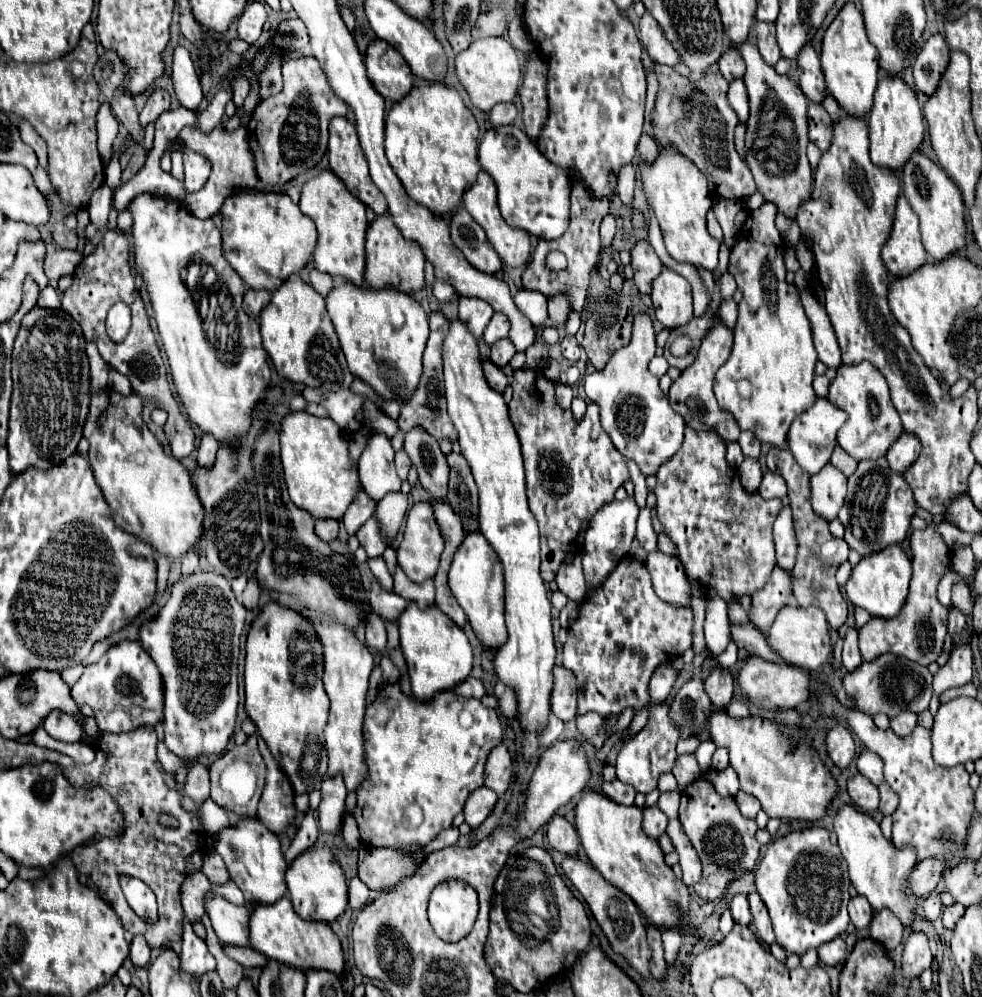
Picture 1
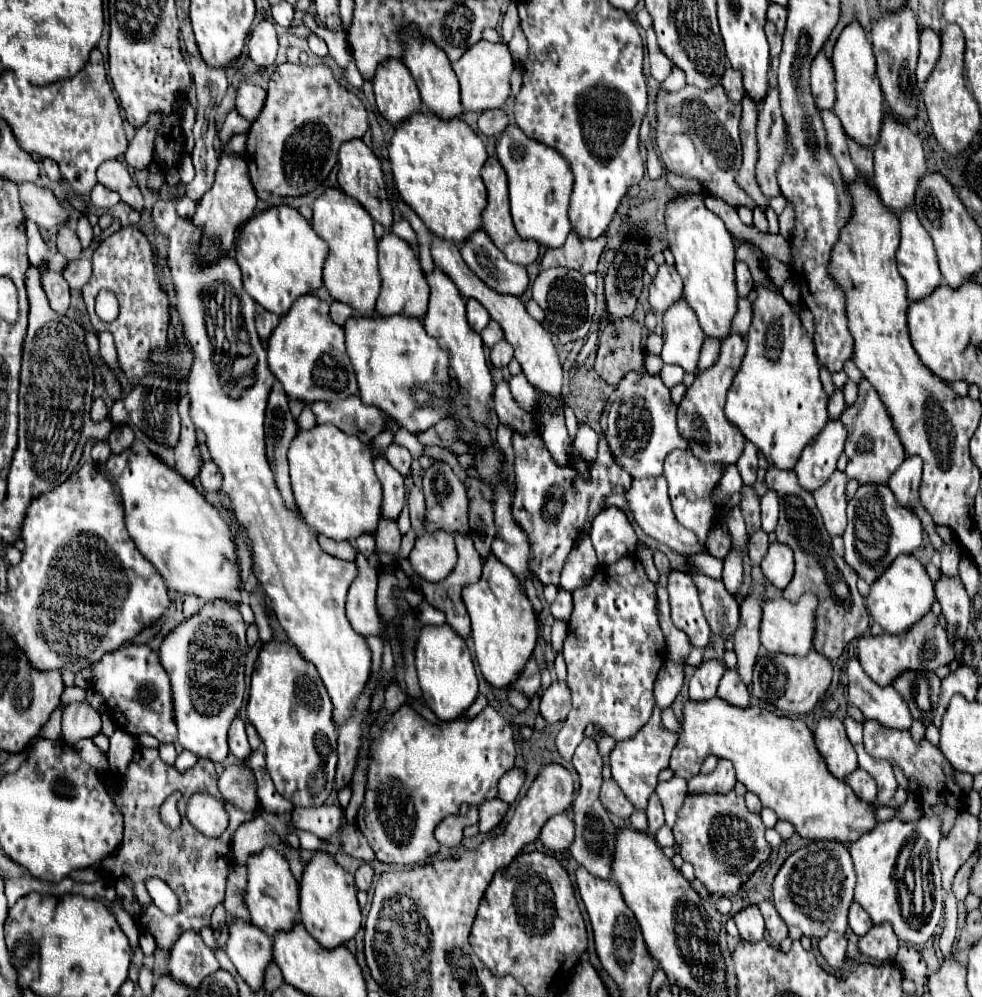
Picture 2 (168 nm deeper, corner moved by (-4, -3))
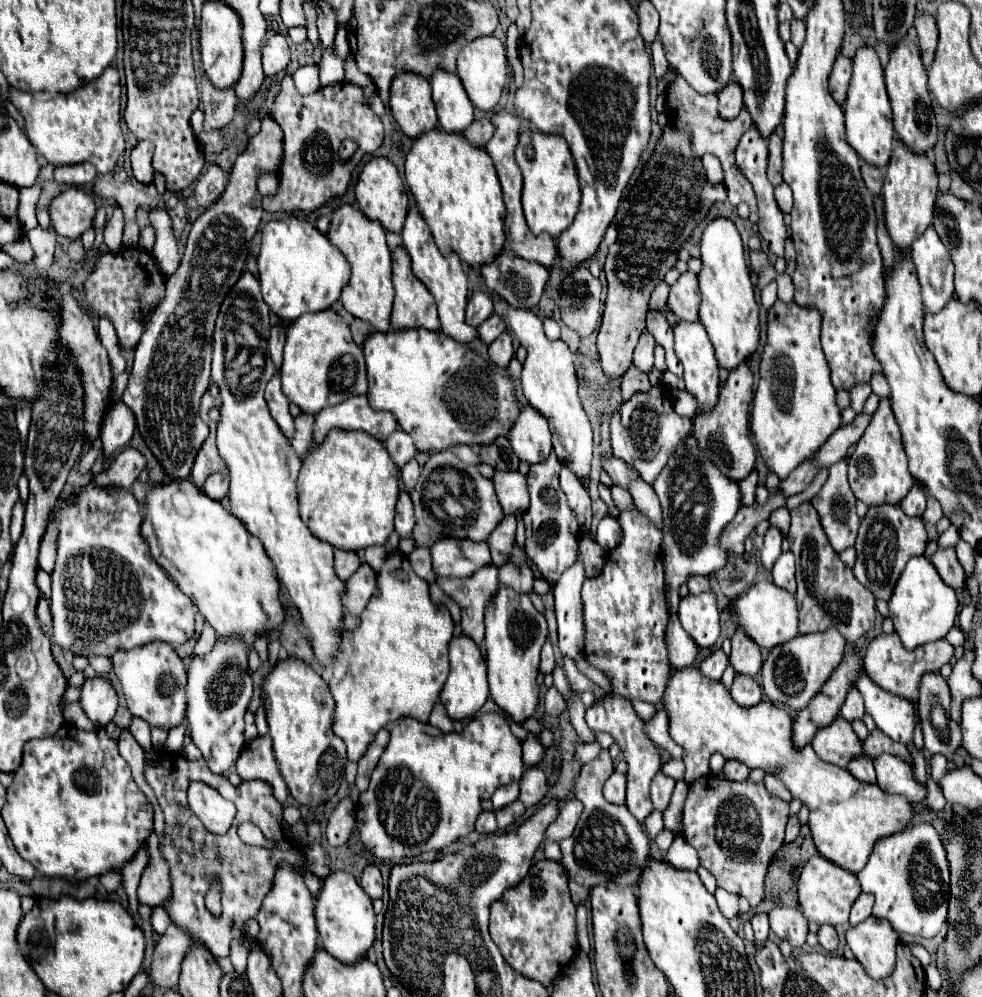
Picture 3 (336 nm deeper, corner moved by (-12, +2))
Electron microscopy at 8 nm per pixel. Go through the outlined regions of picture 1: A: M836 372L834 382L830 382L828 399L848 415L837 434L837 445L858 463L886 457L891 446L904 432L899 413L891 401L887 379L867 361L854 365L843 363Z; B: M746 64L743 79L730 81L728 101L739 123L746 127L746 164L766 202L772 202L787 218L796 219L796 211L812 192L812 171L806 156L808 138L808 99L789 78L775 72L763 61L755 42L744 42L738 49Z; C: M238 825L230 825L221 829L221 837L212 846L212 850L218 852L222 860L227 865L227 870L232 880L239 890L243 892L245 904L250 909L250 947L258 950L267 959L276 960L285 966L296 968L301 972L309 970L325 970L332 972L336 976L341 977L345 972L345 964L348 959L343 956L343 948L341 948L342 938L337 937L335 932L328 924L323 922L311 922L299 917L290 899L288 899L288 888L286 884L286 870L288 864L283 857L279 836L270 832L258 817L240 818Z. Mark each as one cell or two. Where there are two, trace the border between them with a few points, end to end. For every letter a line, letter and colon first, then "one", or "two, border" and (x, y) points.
A: one
B: two, border (743, 79), (749, 107), (749, 115), (745, 126)
C: two, border (286, 896), (281, 897), (273, 904), (262, 904), (251, 910)

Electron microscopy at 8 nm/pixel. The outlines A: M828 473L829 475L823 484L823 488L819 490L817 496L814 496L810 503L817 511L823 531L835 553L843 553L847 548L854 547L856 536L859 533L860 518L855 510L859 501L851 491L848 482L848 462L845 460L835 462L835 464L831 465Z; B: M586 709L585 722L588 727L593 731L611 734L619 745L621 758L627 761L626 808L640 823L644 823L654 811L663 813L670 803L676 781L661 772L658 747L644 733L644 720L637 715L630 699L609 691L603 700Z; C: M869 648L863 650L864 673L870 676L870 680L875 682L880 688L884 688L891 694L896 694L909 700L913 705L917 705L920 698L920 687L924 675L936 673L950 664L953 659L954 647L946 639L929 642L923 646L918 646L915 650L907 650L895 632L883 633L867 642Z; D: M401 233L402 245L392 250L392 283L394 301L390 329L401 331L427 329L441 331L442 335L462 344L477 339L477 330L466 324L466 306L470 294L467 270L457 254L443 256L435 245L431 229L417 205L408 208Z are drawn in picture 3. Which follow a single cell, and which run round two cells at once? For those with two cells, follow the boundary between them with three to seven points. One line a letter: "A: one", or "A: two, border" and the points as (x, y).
A: one
B: two, border (660, 771), (649, 784), (649, 797), (654, 810)
C: one
D: two, border (401, 245), (404, 247), (410, 260), (412, 273), (433, 297), (437, 308), (440, 330)

